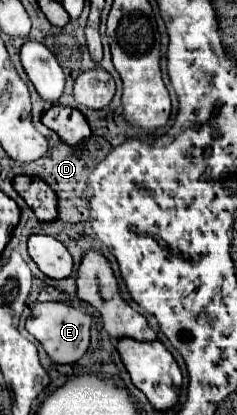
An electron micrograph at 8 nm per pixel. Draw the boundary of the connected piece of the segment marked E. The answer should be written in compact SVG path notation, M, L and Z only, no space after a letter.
M38 302L26 320L26 330L44 346L46 354L58 364L78 362L90 344L90 324L92 318L64 302Z

